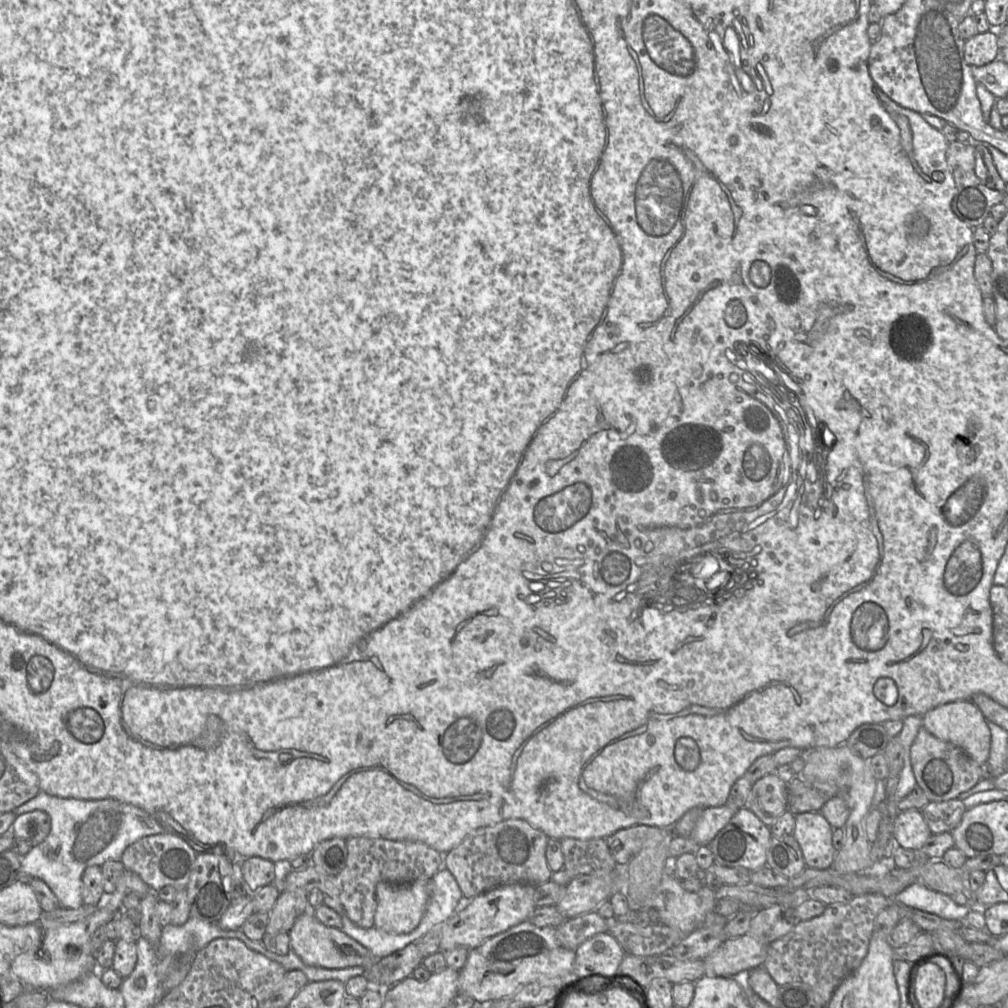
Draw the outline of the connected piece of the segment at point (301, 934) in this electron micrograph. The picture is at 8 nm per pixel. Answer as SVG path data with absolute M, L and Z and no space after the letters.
M305 912L300 915L288 934L292 951L308 966L327 969L362 966L364 969L370 969L375 961L379 960L374 958L367 948L346 935L341 929L328 927L319 922L312 912Z

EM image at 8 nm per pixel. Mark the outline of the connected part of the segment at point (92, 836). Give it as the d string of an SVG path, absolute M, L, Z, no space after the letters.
M39 793L29 801L18 806L13 812L18 816L22 813L42 810L51 819L48 836L21 858L20 878L38 878L44 881L57 897L60 906L76 909L83 905L82 876L84 870L92 865L103 865L109 860L120 860L125 849L139 839L161 834L166 831L151 814L126 802L115 799L76 799L63 798L48 793Z

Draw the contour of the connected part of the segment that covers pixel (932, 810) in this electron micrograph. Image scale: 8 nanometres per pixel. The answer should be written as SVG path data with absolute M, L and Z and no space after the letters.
M962 800L929 802L921 812L932 834L952 832L961 822L967 811Z

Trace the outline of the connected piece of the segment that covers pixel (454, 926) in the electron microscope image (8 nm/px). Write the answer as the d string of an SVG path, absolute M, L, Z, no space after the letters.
M509 884L464 902L450 918L442 922L440 951L445 953L457 947L475 949L486 940L528 920L537 908L534 902L535 891L536 886L531 884Z

